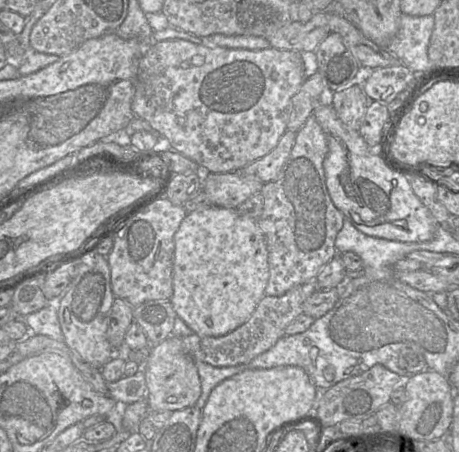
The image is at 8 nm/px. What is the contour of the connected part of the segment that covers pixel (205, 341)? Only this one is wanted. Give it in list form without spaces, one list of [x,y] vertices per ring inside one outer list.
[[[316,278],[297,285],[282,296],[265,295],[251,317],[234,331],[219,337],[199,336],[193,333],[181,338],[183,348],[193,359],[214,367],[229,367],[249,363],[273,347],[285,335],[286,327],[303,313],[304,302],[317,291]]]

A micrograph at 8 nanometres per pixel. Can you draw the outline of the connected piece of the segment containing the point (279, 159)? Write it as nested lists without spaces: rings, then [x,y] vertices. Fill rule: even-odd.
[[[285,131],[277,146],[269,154],[235,172],[240,172],[242,175],[255,176],[262,183],[275,180],[287,162],[295,140],[296,132]]]

